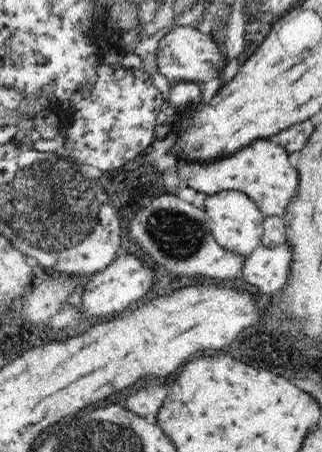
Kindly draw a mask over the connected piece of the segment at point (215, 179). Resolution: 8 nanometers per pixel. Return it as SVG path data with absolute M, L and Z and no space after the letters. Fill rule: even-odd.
M258 139L244 145L236 153L228 157L220 157L208 163L194 163L194 161L178 161L176 176L186 181L186 187L200 191L200 199L212 197L222 191L238 191L244 193L258 207L264 217L282 217L296 194L299 179L298 171L290 165L290 153L282 146L274 145L268 139Z

